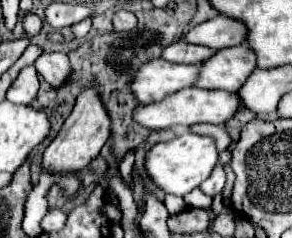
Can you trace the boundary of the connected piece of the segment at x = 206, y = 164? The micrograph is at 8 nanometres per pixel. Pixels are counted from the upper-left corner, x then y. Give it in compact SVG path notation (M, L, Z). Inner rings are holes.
M186 132L170 142L160 142L156 146L152 146L146 152L144 172L164 194L184 196L190 190L198 188L210 176L216 160L218 160L218 150L216 150L212 138Z

